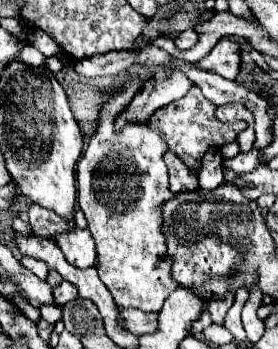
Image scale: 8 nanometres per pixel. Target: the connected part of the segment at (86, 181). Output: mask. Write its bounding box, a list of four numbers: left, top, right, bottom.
[76,72,178,312]

